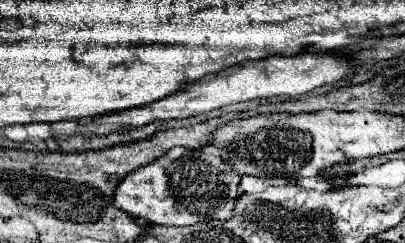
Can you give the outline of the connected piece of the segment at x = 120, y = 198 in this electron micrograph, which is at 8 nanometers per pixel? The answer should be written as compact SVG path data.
M175 147L171 153L151 161L151 165L129 173L115 189L115 205L131 217L145 219L153 225L193 225L203 219L227 219L239 197L239 181L241 177L211 147Z

